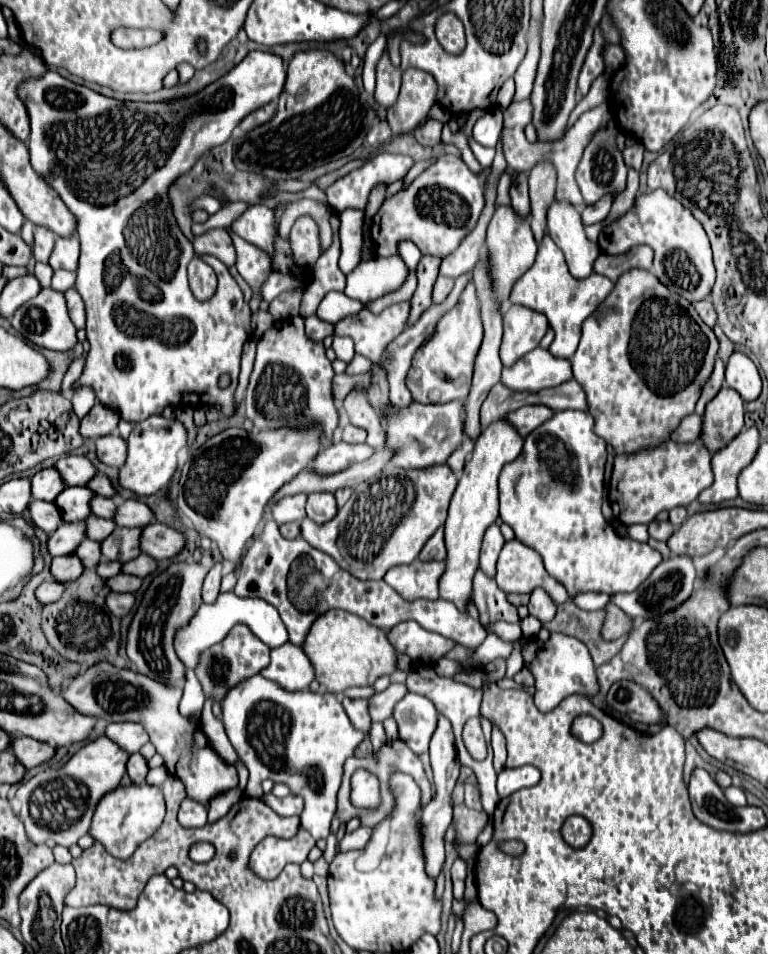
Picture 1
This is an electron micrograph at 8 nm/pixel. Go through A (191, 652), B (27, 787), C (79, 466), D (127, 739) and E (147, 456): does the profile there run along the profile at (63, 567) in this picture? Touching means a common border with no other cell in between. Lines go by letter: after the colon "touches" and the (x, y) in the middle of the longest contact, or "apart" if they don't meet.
A: apart
B: apart
C: apart
D: apart
E: apart

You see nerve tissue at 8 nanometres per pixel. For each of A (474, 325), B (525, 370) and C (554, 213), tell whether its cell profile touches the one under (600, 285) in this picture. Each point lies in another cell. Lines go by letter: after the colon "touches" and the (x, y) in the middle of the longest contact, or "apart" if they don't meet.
A: apart
B: touches (557, 356)
C: touches (565, 259)

